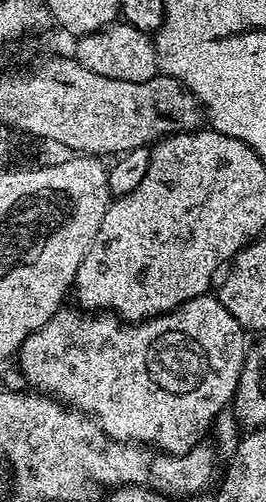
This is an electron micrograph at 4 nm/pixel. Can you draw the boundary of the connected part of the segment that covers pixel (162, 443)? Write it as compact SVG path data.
M218 296L194 297L183 305L170 309L168 313L161 313L158 317L148 317L145 321L134 323L128 323L110 311L84 311L79 307L67 308L58 309L53 315L53 319L49 319L49 323L45 323L45 327L33 331L33 335L29 335L25 339L25 343L21 343L17 354L17 368L24 373L28 386L32 390L45 393L47 396L63 402L64 405L92 417L101 427L101 431L105 431L105 435L109 435L114 441L149 445L156 450L172 455L185 455L206 438L203 437L206 433L208 436L209 430L214 426L215 416L224 412L234 402L243 364L247 358L249 348L247 338L249 337L241 323L222 306Z

